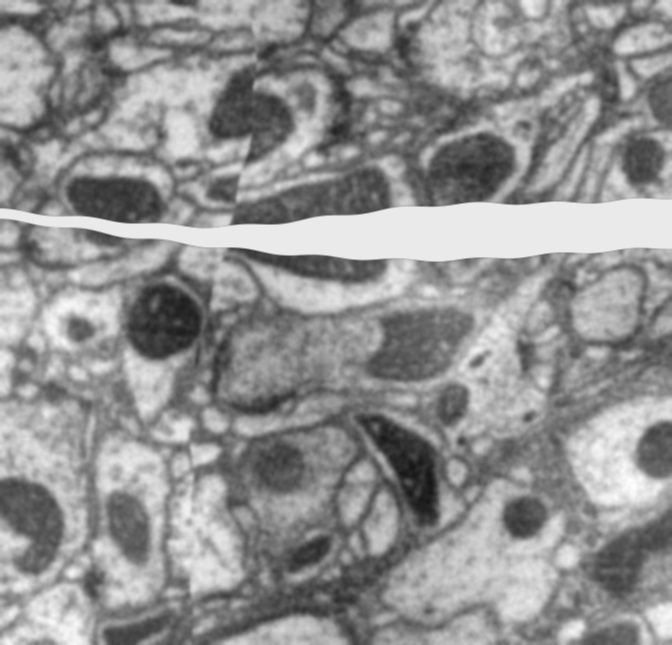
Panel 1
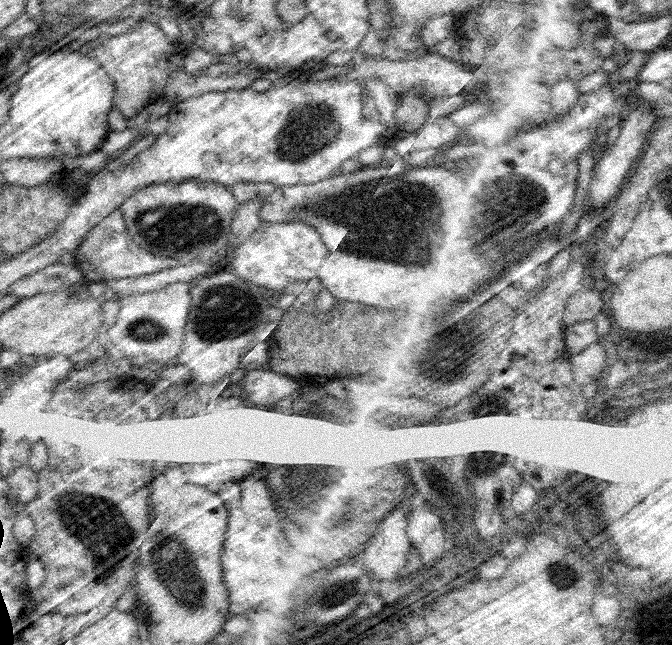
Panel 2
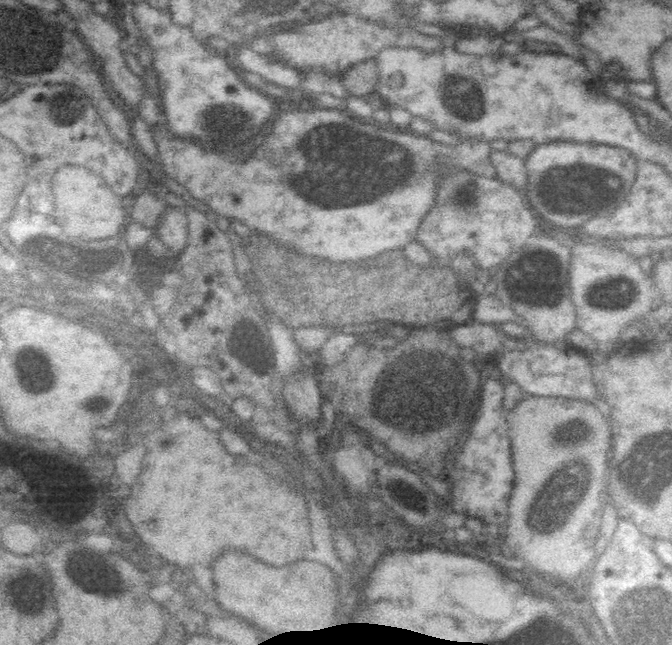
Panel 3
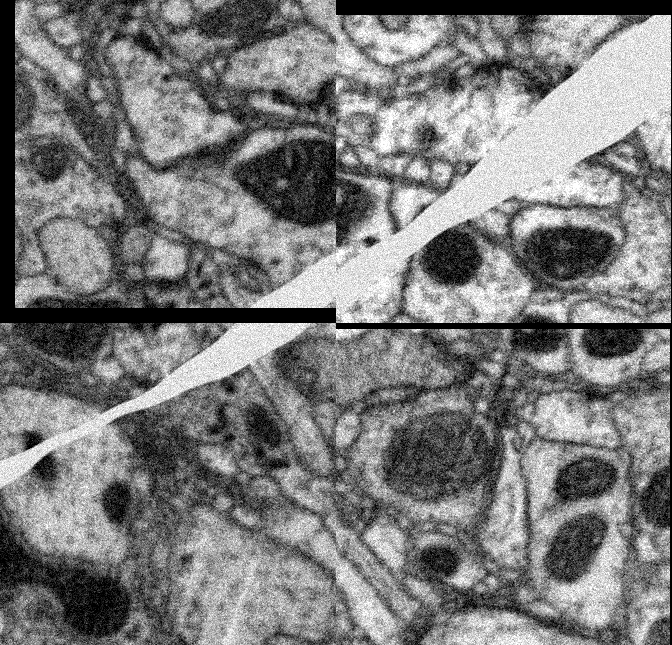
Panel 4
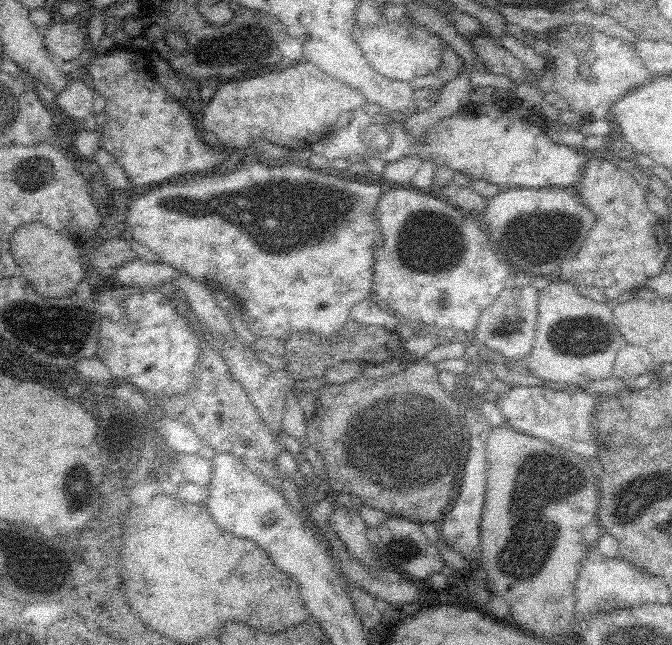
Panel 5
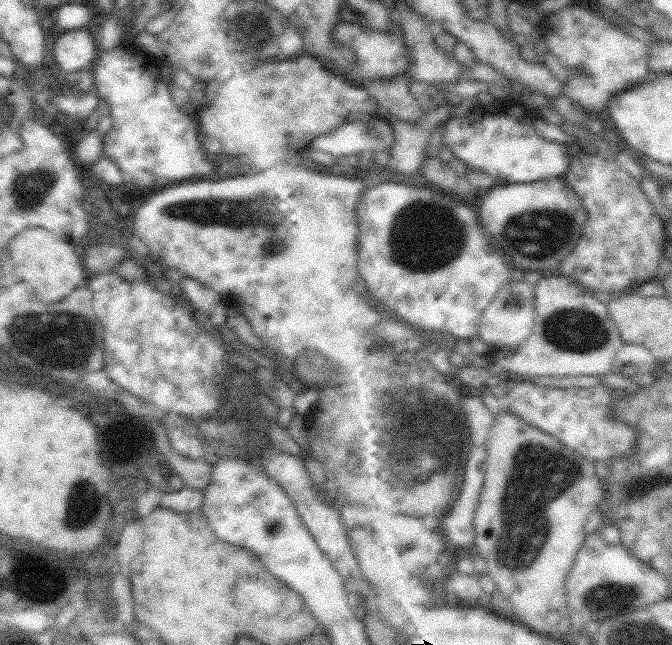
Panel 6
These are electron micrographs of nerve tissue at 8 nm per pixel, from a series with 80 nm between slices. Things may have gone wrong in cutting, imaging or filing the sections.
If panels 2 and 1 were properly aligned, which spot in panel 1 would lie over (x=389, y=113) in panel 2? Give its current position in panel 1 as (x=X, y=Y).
(x=330, y=115)

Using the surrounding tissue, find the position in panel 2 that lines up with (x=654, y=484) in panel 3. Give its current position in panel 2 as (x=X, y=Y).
(x=102, y=549)

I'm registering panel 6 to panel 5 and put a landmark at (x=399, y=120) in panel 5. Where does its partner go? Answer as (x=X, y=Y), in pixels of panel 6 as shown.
(x=396, y=113)

